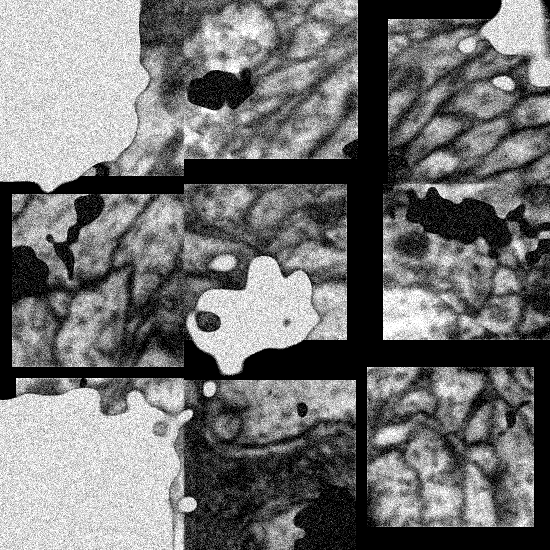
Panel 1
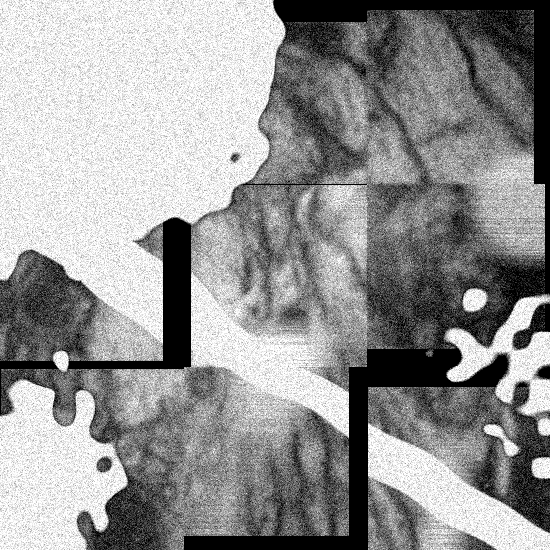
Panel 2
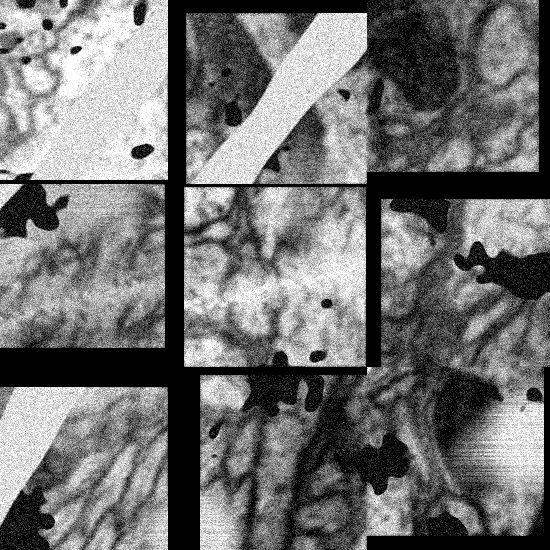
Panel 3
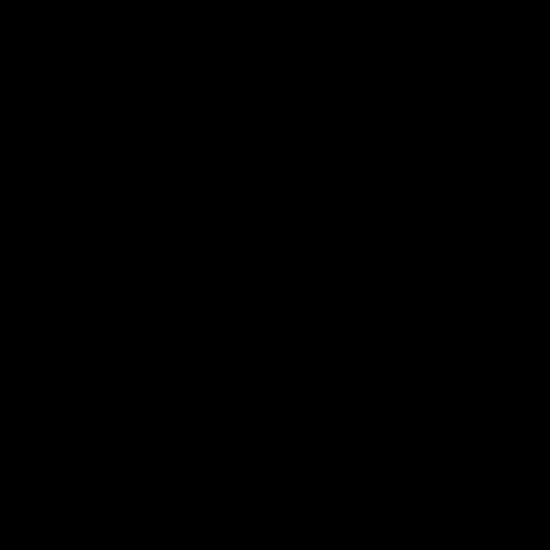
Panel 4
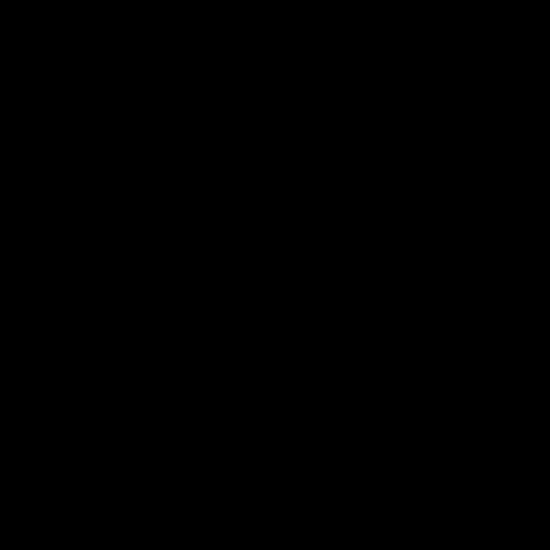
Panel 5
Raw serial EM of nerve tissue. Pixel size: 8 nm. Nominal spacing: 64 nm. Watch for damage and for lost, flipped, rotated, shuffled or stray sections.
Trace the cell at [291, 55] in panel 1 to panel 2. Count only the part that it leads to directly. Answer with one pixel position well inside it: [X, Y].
[463, 399]

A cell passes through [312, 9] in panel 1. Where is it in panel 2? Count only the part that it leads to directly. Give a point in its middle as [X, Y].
[473, 444]

